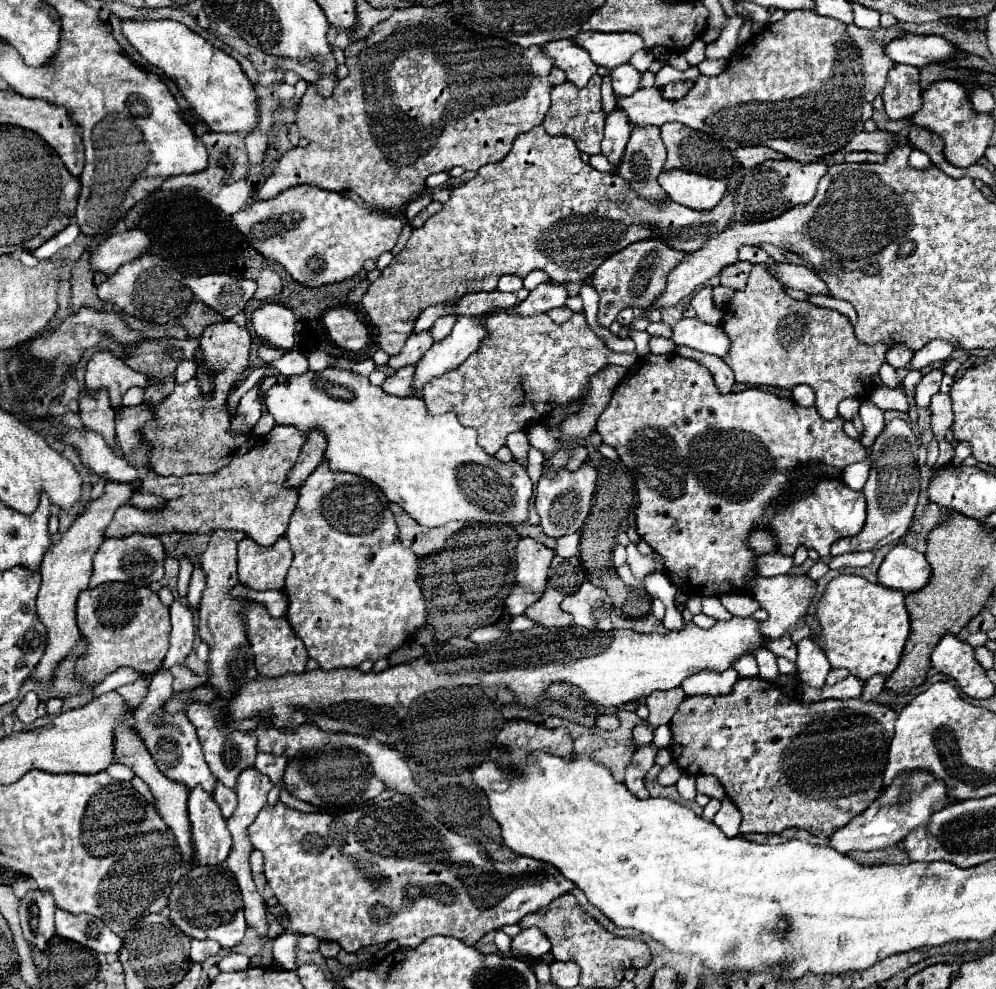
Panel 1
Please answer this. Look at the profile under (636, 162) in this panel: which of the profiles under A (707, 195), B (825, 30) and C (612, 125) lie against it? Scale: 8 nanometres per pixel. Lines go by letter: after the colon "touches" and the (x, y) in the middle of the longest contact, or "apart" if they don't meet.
A: touches (662, 187)
B: touches (646, 125)
C: touches (625, 148)

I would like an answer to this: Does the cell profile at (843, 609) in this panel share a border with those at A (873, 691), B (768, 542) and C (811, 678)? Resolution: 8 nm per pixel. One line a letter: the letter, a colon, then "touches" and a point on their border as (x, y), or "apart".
A: touches (875, 674)
B: apart
C: touches (825, 653)

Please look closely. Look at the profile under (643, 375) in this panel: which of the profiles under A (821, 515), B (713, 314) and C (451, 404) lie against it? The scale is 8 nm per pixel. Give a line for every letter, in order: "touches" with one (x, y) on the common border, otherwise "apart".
A: touches (795, 480)
B: apart
C: touches (635, 362)

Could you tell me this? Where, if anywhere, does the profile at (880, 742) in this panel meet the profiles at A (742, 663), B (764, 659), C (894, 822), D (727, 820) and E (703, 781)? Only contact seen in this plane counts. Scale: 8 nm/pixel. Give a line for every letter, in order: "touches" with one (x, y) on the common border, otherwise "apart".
A: touches (748, 677)
B: touches (765, 679)
C: touches (857, 814)
D: touches (738, 810)
E: touches (716, 778)

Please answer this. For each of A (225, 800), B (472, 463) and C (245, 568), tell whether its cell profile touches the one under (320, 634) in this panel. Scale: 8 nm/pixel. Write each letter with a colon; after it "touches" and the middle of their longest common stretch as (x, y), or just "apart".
A: apart
B: touches (360, 476)
C: touches (292, 559)

